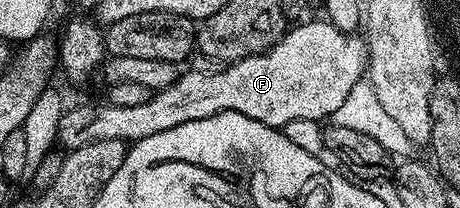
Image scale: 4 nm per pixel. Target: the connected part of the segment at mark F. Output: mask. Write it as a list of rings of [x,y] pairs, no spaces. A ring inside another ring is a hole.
[[[323,18],[311,20],[308,24],[303,23],[288,27],[280,40],[262,56],[237,60],[233,64],[220,67],[220,72],[184,71],[172,85],[156,91],[141,106],[113,106],[108,103],[104,108],[99,104],[68,107],[60,118],[58,143],[64,144],[64,149],[70,150],[98,140],[134,142],[141,138],[149,138],[149,134],[161,134],[161,130],[173,130],[173,126],[197,122],[201,118],[209,118],[222,112],[245,114],[245,118],[257,118],[257,122],[265,122],[280,130],[293,119],[326,121],[334,117],[337,106],[345,102],[349,90],[353,90],[353,86],[357,86],[357,82],[364,79],[368,61],[367,42],[362,35],[357,36],[358,34],[352,34],[350,31],[338,29]]]

